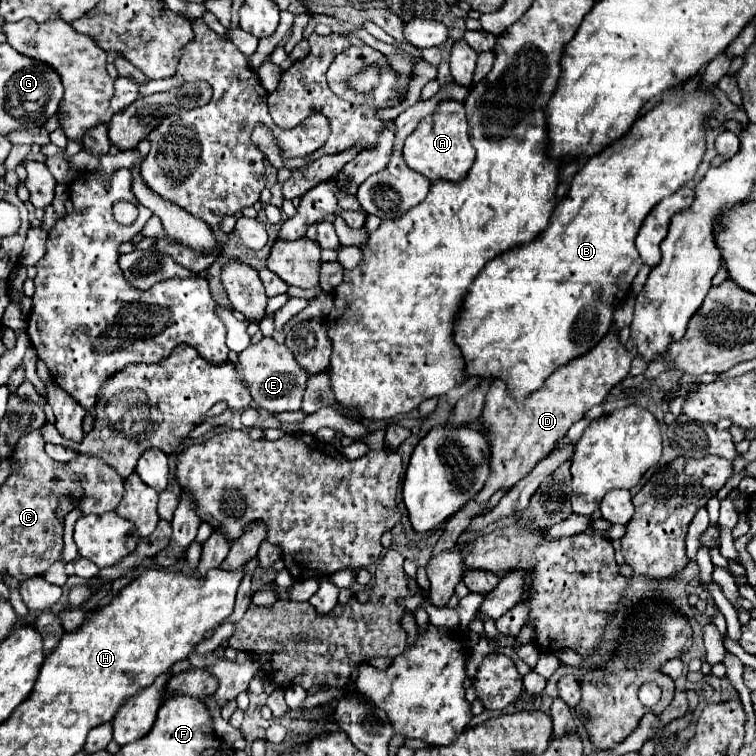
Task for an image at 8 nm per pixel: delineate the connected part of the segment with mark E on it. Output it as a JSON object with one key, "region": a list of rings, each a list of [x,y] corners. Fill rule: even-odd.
{"region":[[[264,337],[260,343],[246,347],[238,355],[238,361],[234,367],[236,367],[238,379],[248,385],[252,401],[260,409],[266,409],[274,415],[282,413],[282,411],[298,411],[300,409],[308,375],[304,369],[298,367],[292,351],[286,345],[278,345],[274,339]]]}

